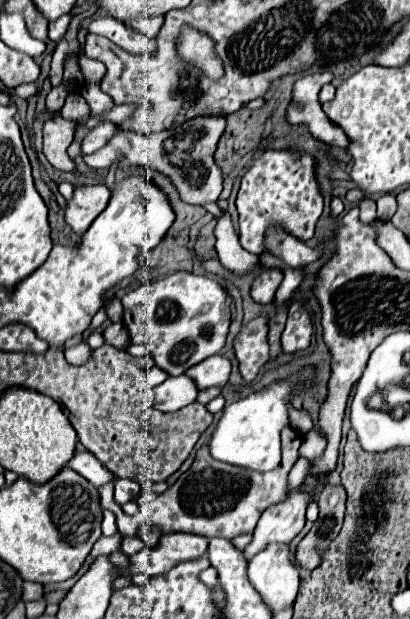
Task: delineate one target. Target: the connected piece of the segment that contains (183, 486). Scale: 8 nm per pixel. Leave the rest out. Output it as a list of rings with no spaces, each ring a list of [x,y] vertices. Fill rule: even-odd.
[[[286,426],[281,431],[281,464],[269,472],[249,472],[225,462],[217,462],[209,456],[209,442],[207,442],[197,450],[197,456],[191,468],[183,472],[167,492],[159,494],[151,504],[147,504],[145,512],[139,512],[135,516],[125,514],[113,498],[114,481],[108,482],[99,490],[101,506],[111,510],[117,516],[117,528],[123,534],[123,538],[137,536],[141,524],[155,524],[161,528],[163,534],[191,532],[191,534],[201,534],[207,538],[219,536],[227,540],[241,534],[251,534],[257,526],[259,516],[269,506],[287,500],[289,496],[287,474],[299,458],[301,440],[303,438],[295,428]]]

